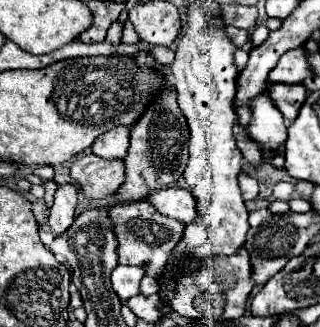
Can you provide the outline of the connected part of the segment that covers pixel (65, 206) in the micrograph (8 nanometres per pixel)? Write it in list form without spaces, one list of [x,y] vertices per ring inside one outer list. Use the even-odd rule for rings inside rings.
[[[64,184],[58,188],[48,216],[48,226],[56,236],[62,236],[74,222],[76,196],[78,196],[78,190],[74,184]]]

